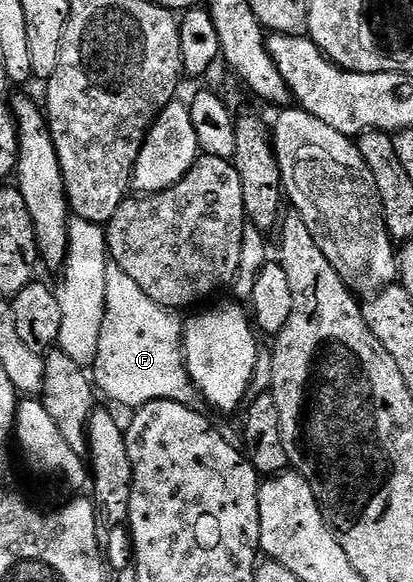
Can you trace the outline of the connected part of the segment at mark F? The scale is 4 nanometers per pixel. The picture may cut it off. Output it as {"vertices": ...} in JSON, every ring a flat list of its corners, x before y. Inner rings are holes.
{"vertices":[[109,263,102,338,98,338,98,358,90,369,95,387,114,403,125,404,128,410,155,400,195,405,197,388,184,362,184,324,176,316,175,311,154,302,126,270]]}

